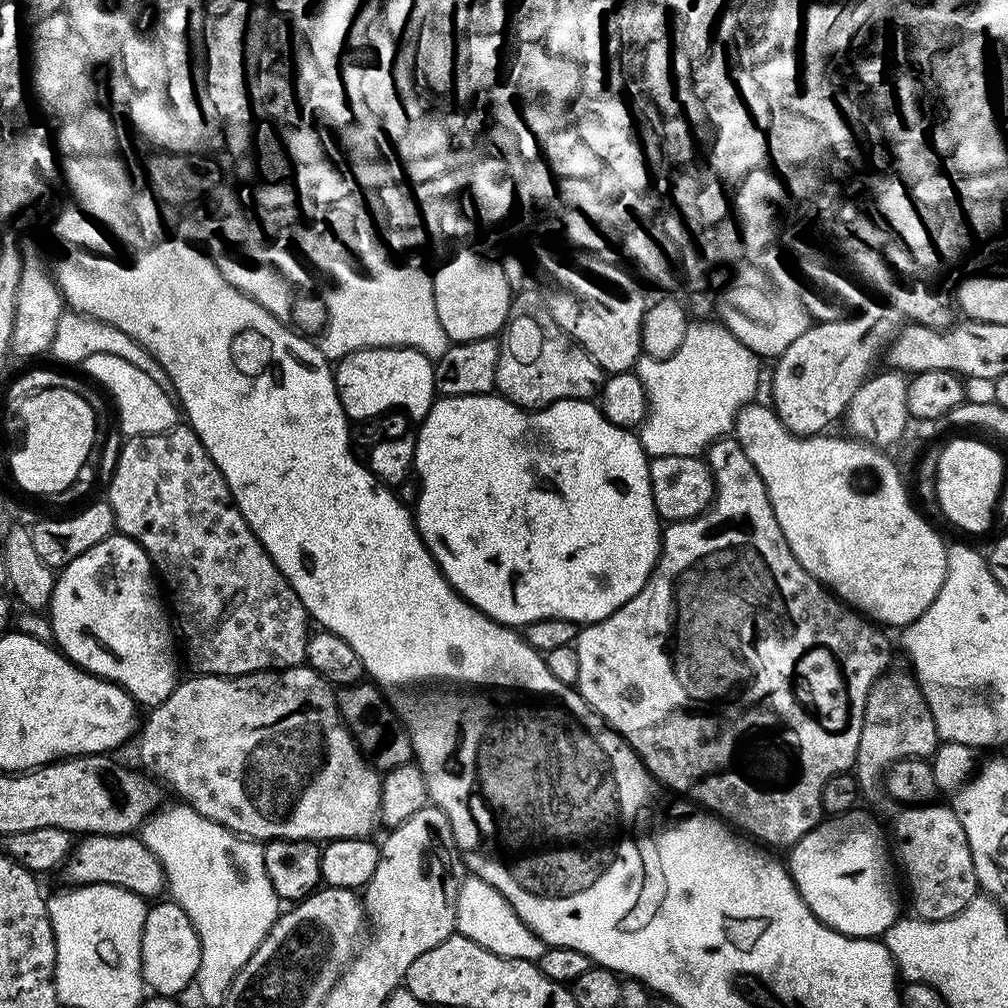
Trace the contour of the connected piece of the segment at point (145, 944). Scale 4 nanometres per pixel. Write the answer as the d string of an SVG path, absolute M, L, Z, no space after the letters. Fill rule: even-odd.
M176 903L156 904L144 913L144 929L142 930L142 942L140 943L140 961L144 971L144 983L153 993L162 996L179 997L179 992L188 983L197 979L200 970L200 944L199 936L195 932L190 918Z

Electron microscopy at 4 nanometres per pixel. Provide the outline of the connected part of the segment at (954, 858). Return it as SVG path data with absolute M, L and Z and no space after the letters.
M944 802L900 806L895 810L890 840L896 843L896 856L908 875L908 892L916 911L913 913L921 920L945 920L958 914L978 895L974 858L958 814Z

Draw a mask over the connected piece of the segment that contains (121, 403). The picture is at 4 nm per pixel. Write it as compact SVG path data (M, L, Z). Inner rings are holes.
M90 354L90 358L84 360L82 368L116 399L116 412L120 415L120 428L124 431L125 437L158 434L177 427L178 408L173 397L164 388L158 386L154 378L142 374L138 366L130 366L126 358L114 358L114 354Z

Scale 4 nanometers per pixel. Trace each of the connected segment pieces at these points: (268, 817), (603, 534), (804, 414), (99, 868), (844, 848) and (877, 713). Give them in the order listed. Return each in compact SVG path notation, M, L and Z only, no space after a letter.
M301 666L286 668L283 671L256 672L252 676L227 677L192 674L189 677L189 680L181 679L177 683L176 689L170 694L170 698L166 698L166 702L162 702L158 707L147 713L148 721L145 724L143 721L138 732L143 767L149 773L159 777L165 785L168 783L181 796L179 799L185 805L192 807L198 814L226 826L236 835L257 842L270 840L327 842L341 840L342 838L354 838L355 836L368 838L373 835L372 831L375 830L376 823L379 825L382 820L380 814L381 773L369 761L365 760L363 753L356 747L356 740L347 726L344 725L344 721L340 719L340 711L336 708L336 693L333 685L324 680L315 669L309 666Z
M489 394L486 396L440 396L433 399L432 409L425 414L423 420L419 421L418 428L420 428L420 432L417 431L415 433L416 463L414 465L414 476L415 479L420 479L420 493L416 496L416 508L414 507L416 529L419 530L420 537L424 539L424 545L428 547L430 554L436 560L436 565L439 566L441 574L447 578L449 586L463 600L473 604L482 614L486 614L490 619L496 620L499 624L505 626L532 624L535 620L577 620L577 625L583 626L585 624L593 624L596 620L601 620L610 614L614 614L614 610L618 610L623 604L630 602L630 598L634 598L634 594L638 594L638 590L642 590L642 586L646 586L646 582L650 578L650 574L655 570L656 563L660 557L660 542L662 539L662 521L656 515L654 498L650 490L650 470L648 469L650 457L645 452L644 447L640 445L639 435L635 431L612 424L604 417L603 411L592 400L559 400L548 408L525 410L516 404L510 403L509 400L504 399L499 394Z
M879 302L880 304L869 303L867 306L861 307L859 311L852 316L849 320L843 320L843 318L837 318L834 320L826 320L823 322L813 323L806 330L806 334L801 334L799 338L794 338L794 342L790 342L790 346L785 350L779 358L775 361L776 369L772 372L772 400L771 403L774 405L774 411L776 416L782 423L793 432L796 436L814 436L823 433L836 419L843 417L848 411L848 405L852 403L854 394L860 387L863 386L864 381L868 379L869 376L873 375L874 369L872 368L876 364L876 359L883 357L885 355L886 349L889 344L892 343L892 339L896 337L896 333L900 331L902 327L902 317L898 309L892 307L891 304L887 302Z
M85 835L62 865L65 885L109 884L130 890L136 896L151 898L166 888L166 871L161 857L156 856L139 840L139 835L93 836Z
M856 810L846 816L825 819L811 828L787 853L787 870L806 906L810 906L820 921L829 924L843 936L880 938L898 918L896 892L888 888L888 856L884 853L884 840L886 844L885 833L884 836L880 833L879 826L870 817L863 816L860 810Z
M889 670L872 685L866 698L866 714L862 738L858 738L858 754L854 775L865 797L881 795L884 773L900 760L928 758L941 743L924 690L918 686L911 671Z

